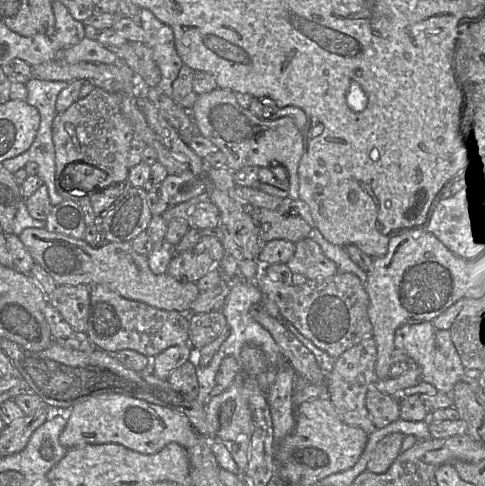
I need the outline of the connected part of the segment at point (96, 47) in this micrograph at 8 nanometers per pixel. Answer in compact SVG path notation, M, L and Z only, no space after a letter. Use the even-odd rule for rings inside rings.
M84 37L79 43L64 49L58 59L67 64L77 64L81 62L95 64L117 63L117 55L103 47L97 40Z

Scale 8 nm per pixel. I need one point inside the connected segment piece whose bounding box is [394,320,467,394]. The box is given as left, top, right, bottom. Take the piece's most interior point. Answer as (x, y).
(432, 349)

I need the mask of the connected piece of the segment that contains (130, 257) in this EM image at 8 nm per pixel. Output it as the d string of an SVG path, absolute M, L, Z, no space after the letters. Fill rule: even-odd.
M26 228L18 237L34 262L50 274L58 285L101 284L123 298L184 314L189 313L192 303L201 293L197 283L180 282L168 273L153 273L148 257L135 252L130 242L106 242L99 248L93 248L84 239L52 233L46 228Z

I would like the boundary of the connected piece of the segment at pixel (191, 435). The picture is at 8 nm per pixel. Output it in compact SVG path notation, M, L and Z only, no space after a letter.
M106 393L90 397L70 409L59 441L66 449L82 444L116 443L142 454L155 454L171 442L188 448L195 438L196 431L186 415L125 394Z

